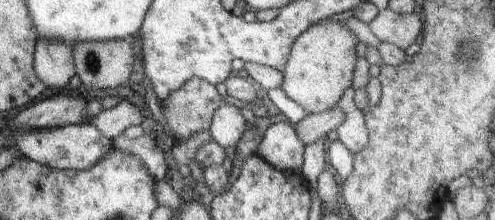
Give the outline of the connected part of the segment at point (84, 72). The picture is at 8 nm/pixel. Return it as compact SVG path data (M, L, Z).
M125 39L108 42L76 42L73 45L75 74L90 90L108 90L126 84L134 55Z

